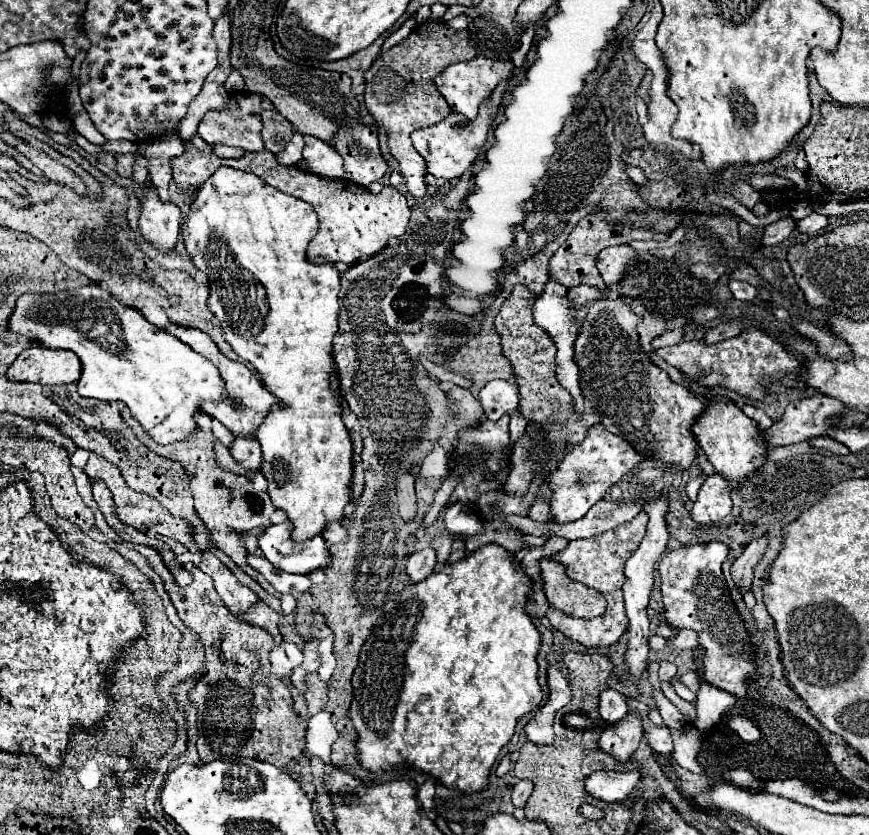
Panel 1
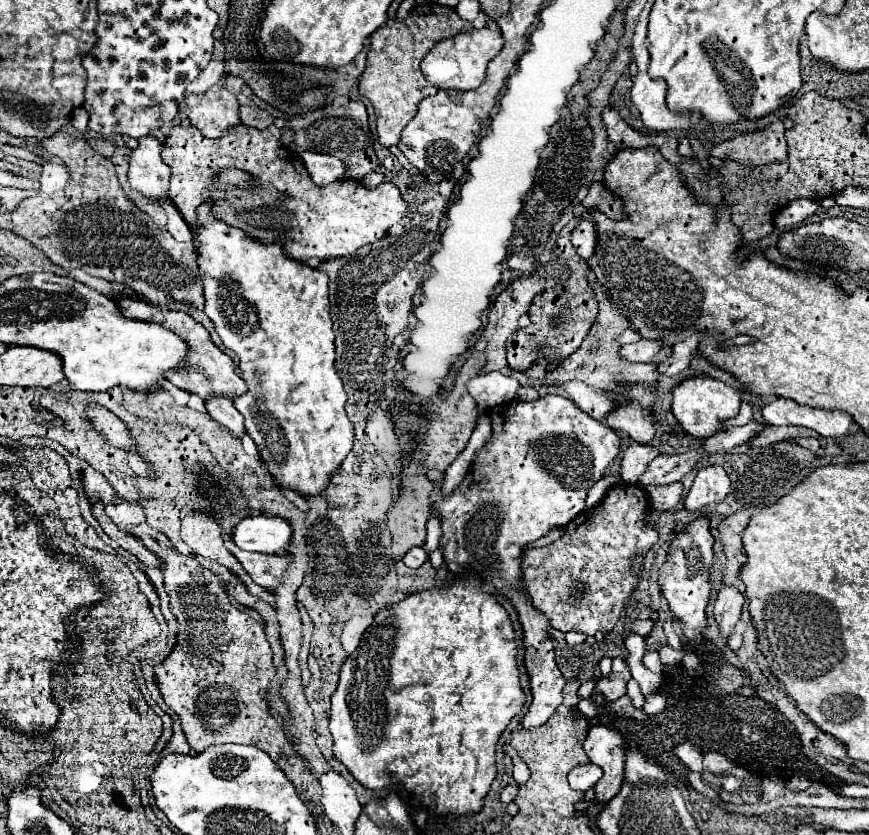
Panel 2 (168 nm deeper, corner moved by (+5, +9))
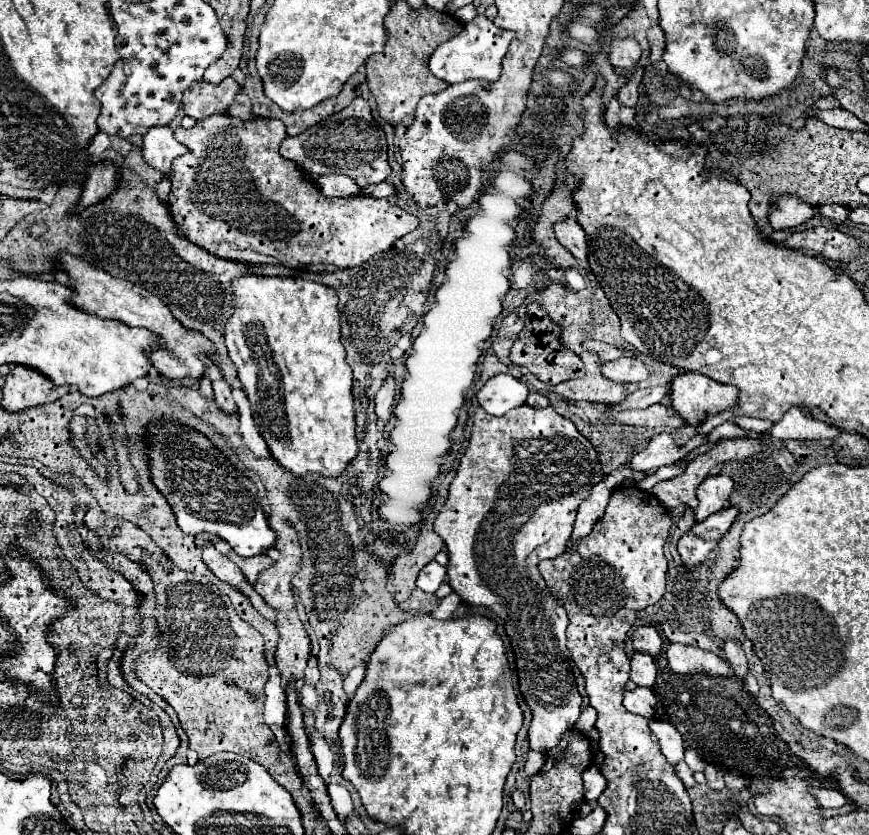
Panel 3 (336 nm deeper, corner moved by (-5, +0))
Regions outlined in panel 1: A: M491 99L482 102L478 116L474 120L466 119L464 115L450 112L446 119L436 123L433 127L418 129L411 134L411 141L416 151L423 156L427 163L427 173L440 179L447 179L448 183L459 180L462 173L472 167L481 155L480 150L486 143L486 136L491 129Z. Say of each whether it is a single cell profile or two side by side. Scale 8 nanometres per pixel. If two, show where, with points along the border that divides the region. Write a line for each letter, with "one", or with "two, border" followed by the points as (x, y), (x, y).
A: one

